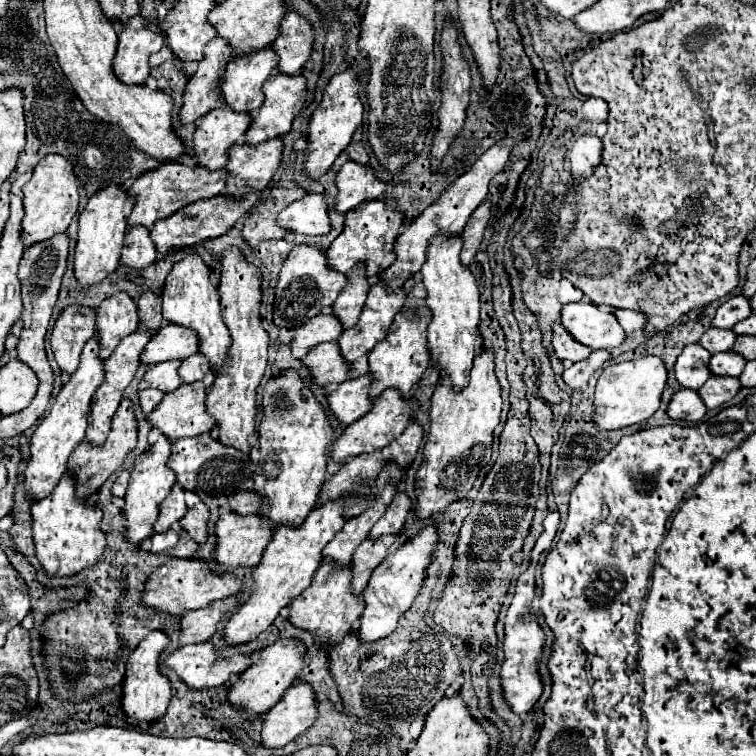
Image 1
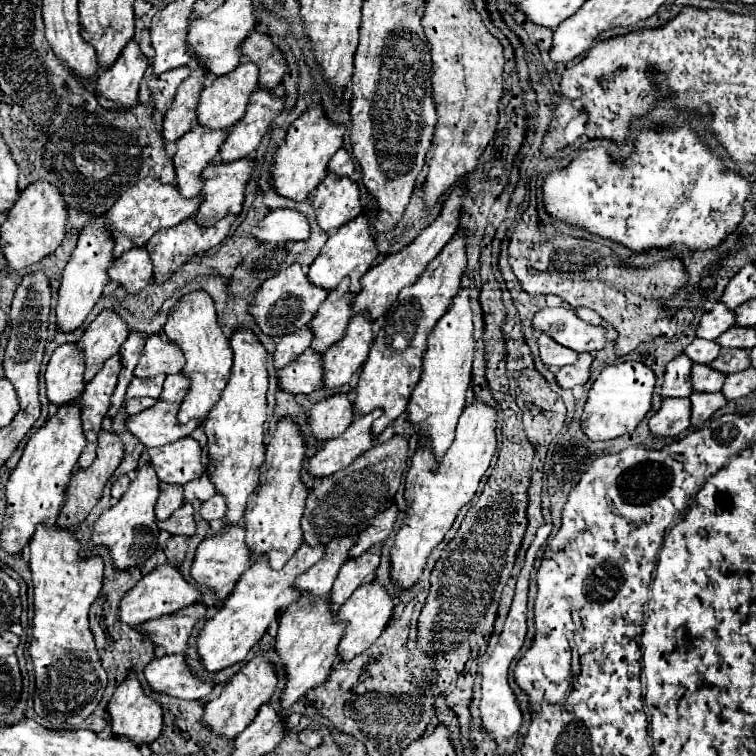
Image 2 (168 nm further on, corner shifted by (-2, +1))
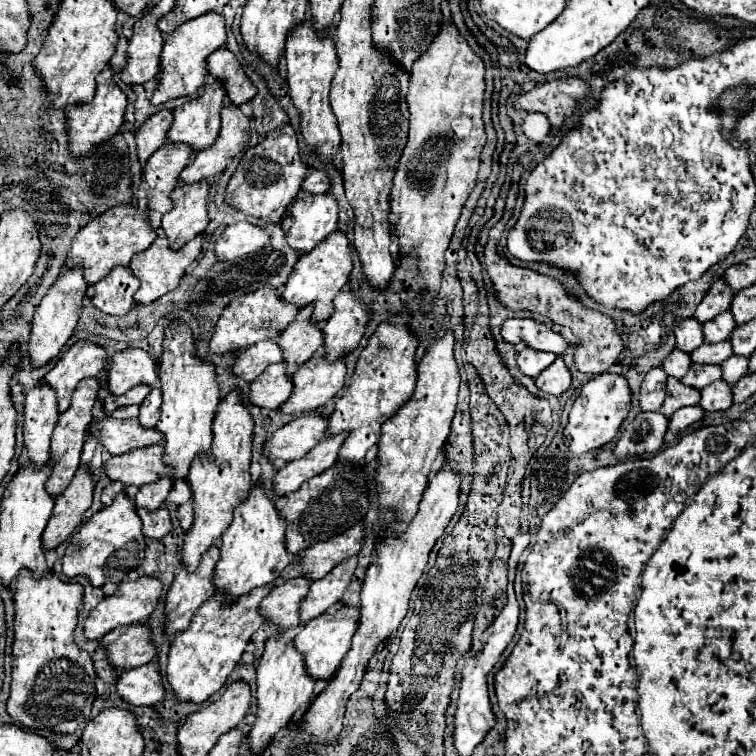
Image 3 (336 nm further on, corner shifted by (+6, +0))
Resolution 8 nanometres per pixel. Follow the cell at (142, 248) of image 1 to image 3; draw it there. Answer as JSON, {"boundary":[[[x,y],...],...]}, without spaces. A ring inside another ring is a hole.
{"boundary":[[[115,267],[103,281],[93,285],[91,301],[93,305],[107,315],[125,315],[129,313],[135,291],[139,289],[139,279],[133,277],[129,267]]]}

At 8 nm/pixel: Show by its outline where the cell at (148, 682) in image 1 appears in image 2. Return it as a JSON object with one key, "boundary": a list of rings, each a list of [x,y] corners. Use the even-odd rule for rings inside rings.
{"boundary":[[[133,672],[127,674],[127,678],[117,686],[113,698],[109,700],[107,710],[109,710],[113,734],[129,736],[129,740],[133,740],[135,744],[143,744],[143,742],[151,744],[163,730],[163,708],[161,708],[161,704],[143,692],[143,686]]]}

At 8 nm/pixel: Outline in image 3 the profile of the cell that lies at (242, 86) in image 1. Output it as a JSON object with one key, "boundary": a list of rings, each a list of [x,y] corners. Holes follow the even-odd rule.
{"boundary":[[[213,81],[199,97],[193,97],[191,101],[173,109],[173,123],[167,131],[167,141],[191,145],[193,153],[211,147],[219,135],[219,113],[223,109],[223,99],[223,83]]]}

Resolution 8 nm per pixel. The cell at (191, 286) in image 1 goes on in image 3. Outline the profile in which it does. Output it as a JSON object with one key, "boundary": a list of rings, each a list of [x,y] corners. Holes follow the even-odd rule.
{"boundary":[[[175,321],[165,331],[163,347],[165,351],[159,365],[163,403],[161,419],[157,421],[155,429],[165,437],[165,463],[173,469],[171,479],[177,483],[179,479],[187,477],[193,459],[211,451],[211,425],[219,405],[219,387],[215,383],[215,367],[195,359],[195,341],[185,323]]]}

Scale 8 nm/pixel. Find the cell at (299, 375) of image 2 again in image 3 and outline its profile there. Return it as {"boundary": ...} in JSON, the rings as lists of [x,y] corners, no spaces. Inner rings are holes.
{"boundary":[[[275,363],[259,375],[249,387],[249,401],[261,409],[277,409],[293,391],[293,383],[287,377],[285,363]]]}

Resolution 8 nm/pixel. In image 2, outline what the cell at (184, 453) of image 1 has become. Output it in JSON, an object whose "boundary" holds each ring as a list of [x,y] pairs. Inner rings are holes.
{"boundary":[[[185,436],[161,448],[149,448],[147,460],[153,464],[161,482],[183,486],[191,480],[207,476],[207,464],[203,462],[203,448],[191,436]]]}

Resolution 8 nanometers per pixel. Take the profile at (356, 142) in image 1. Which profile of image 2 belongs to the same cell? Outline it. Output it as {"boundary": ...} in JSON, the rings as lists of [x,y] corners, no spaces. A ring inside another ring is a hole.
{"boundary":[[[341,148],[329,162],[329,172],[335,172],[339,176],[351,176],[355,172],[355,160],[351,158],[349,150]]]}

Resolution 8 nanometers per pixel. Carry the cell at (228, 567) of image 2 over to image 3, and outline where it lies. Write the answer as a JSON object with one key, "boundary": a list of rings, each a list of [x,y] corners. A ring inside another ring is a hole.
{"boundary":[[[213,545],[209,551],[203,553],[199,567],[195,573],[187,573],[185,569],[179,571],[169,587],[165,597],[165,637],[171,639],[177,631],[185,631],[189,627],[191,617],[195,611],[213,595],[215,587],[211,581],[215,563],[219,559],[219,549]]]}

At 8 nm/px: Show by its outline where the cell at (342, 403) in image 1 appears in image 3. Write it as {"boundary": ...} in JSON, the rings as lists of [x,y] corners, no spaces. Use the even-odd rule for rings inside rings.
{"boundary":[[[321,415],[297,417],[285,427],[277,429],[265,443],[263,453],[273,461],[281,459],[285,463],[303,457],[311,447],[327,437],[327,419]]]}

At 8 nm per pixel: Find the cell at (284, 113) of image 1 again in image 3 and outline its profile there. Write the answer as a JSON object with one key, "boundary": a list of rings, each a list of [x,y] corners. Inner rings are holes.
{"boundary":[[[223,107],[217,141],[207,151],[197,153],[197,157],[189,161],[189,165],[179,175],[179,183],[199,183],[221,173],[227,167],[227,161],[247,147],[249,133],[249,119],[239,111],[239,107]]]}

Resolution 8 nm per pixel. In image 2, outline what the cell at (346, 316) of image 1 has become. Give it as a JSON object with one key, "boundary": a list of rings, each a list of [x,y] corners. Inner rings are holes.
{"boundary":[[[343,278],[335,290],[329,292],[327,300],[321,304],[319,312],[315,318],[309,322],[315,340],[311,344],[313,350],[319,350],[321,354],[339,338],[343,338],[347,324],[351,320],[351,302],[353,302],[353,292],[349,290],[349,278]]]}

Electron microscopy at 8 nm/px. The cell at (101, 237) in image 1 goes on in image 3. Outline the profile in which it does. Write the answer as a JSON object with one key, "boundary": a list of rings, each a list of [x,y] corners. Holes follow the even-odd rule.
{"boundary":[[[81,267],[61,271],[59,279],[53,283],[49,293],[41,299],[41,303],[33,315],[33,321],[31,321],[31,337],[29,337],[29,347],[27,347],[31,367],[47,365],[51,359],[55,359],[59,355],[63,345],[69,341],[69,337],[73,335],[73,329],[79,321],[79,315],[81,315],[81,301],[85,299],[85,291],[87,291],[87,283],[83,279]]]}

